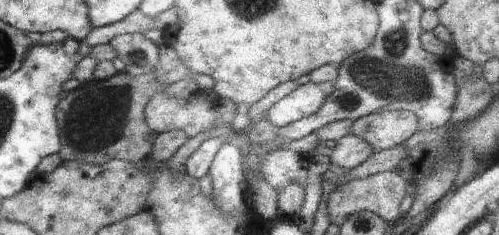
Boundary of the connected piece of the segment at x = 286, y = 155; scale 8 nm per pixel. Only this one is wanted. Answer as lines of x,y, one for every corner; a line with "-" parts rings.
287,147
266,156
262,175
278,194
291,186
303,186
305,191
310,179
310,169
309,156
298,154

